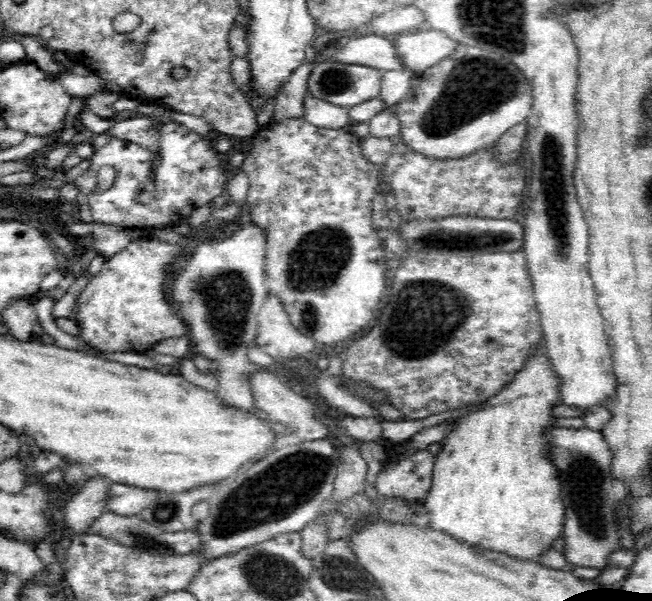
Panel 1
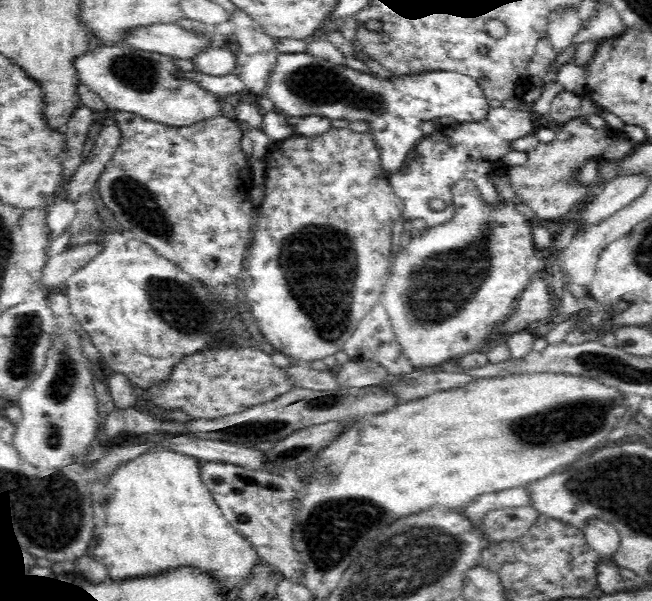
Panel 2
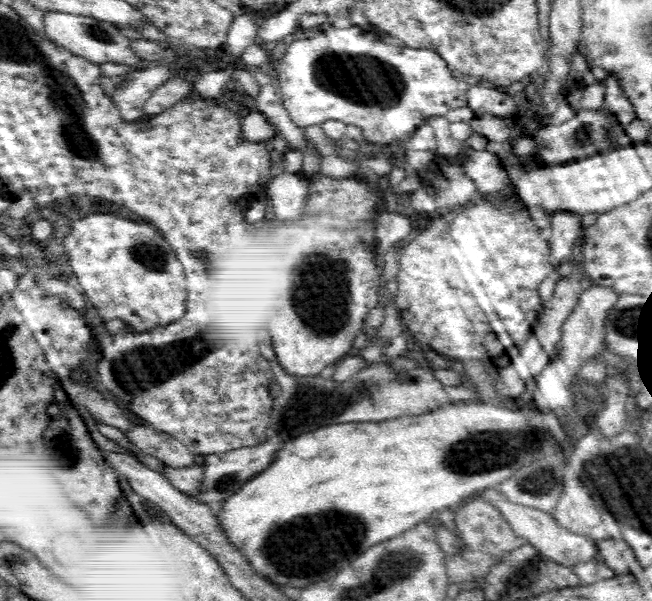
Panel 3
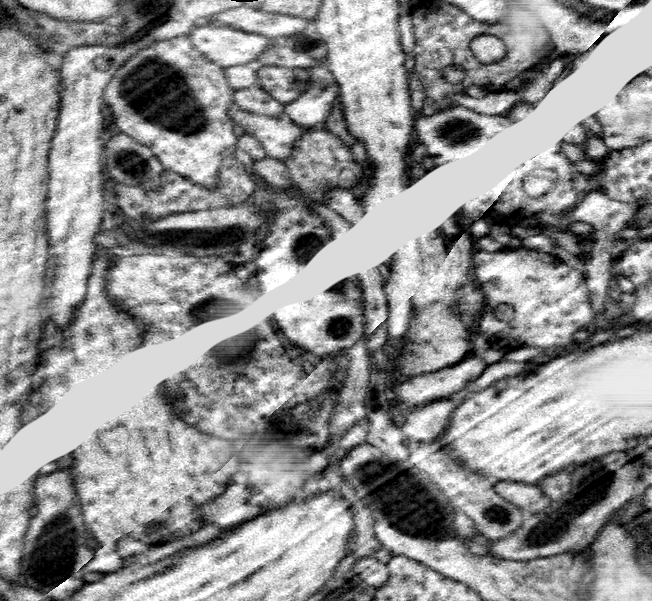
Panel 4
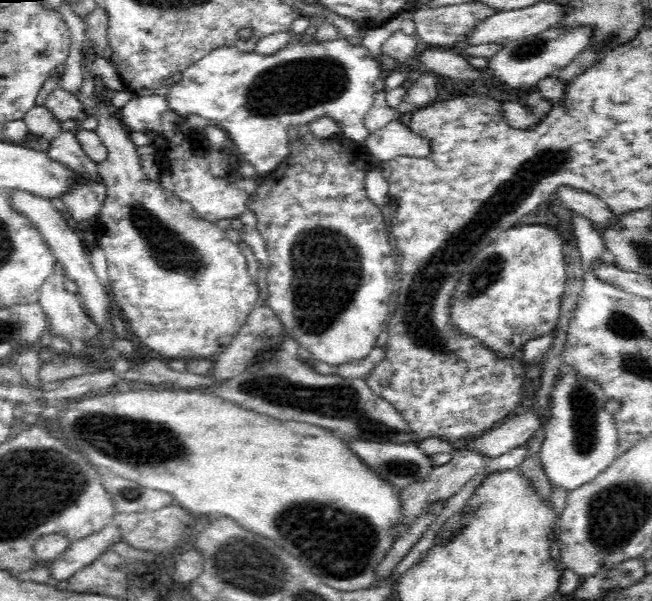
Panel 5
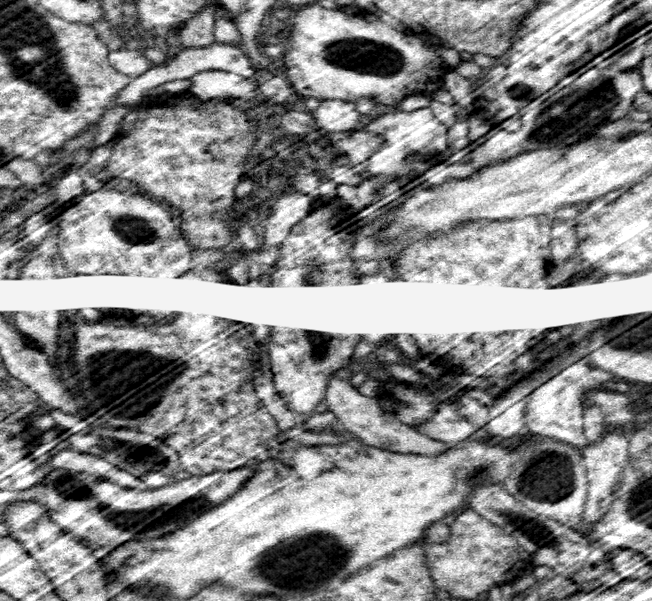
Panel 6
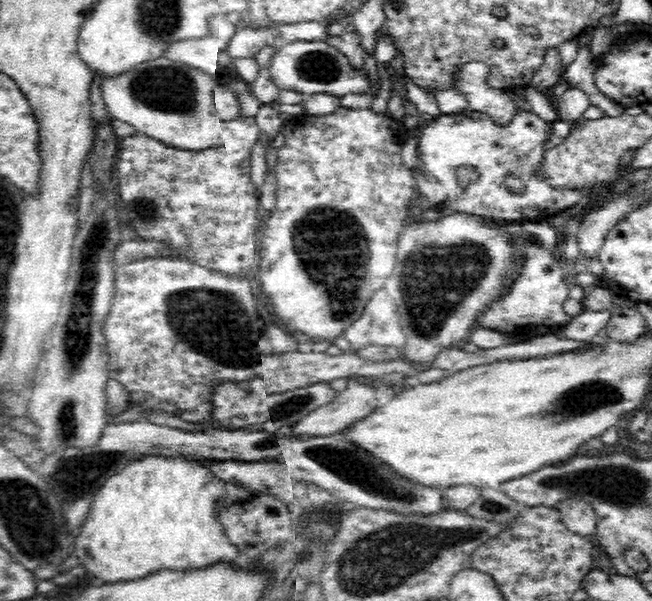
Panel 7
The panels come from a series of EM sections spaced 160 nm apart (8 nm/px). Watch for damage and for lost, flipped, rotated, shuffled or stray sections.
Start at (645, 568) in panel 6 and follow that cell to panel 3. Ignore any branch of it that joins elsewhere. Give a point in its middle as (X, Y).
(616, 554)

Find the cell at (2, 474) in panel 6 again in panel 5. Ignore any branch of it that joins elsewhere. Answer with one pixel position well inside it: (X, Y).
(614, 338)

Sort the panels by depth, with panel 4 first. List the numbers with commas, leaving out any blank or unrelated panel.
4, 1, 7, 2, 5, 3, 6

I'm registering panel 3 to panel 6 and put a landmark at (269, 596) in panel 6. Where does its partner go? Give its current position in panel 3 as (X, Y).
(269, 587)

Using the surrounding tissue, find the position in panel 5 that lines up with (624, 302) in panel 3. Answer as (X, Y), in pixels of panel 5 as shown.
(27, 302)

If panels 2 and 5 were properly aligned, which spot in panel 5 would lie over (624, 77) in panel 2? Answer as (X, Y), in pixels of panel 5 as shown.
(16, 73)

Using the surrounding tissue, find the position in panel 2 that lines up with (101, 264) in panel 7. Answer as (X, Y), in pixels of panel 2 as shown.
(89, 256)

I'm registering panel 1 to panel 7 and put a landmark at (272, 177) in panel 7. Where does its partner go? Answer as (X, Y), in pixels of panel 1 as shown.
(378, 189)

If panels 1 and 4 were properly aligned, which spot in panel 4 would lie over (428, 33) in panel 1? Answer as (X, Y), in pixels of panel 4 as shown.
(202, 27)

